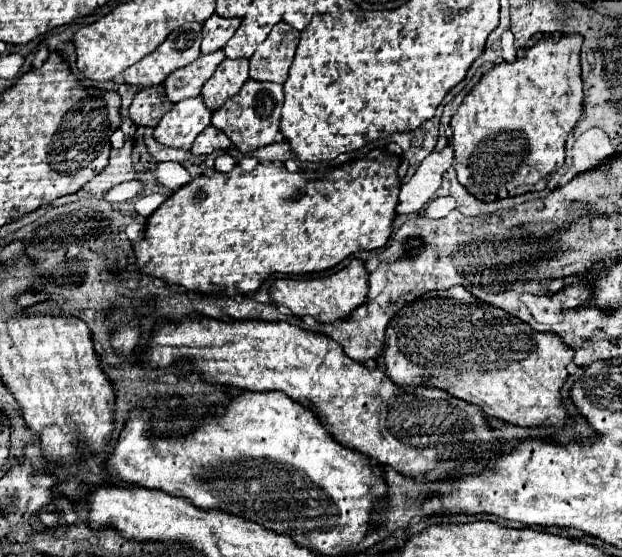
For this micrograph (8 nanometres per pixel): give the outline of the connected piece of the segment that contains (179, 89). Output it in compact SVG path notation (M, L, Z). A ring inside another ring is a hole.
M218 49L214 53L208 55L200 55L196 61L192 61L192 65L186 65L184 69L176 69L176 73L172 73L168 77L168 81L164 81L166 93L170 97L170 101L182 101L186 97L196 97L200 95L202 85L214 75L216 67L226 59L224 51Z

